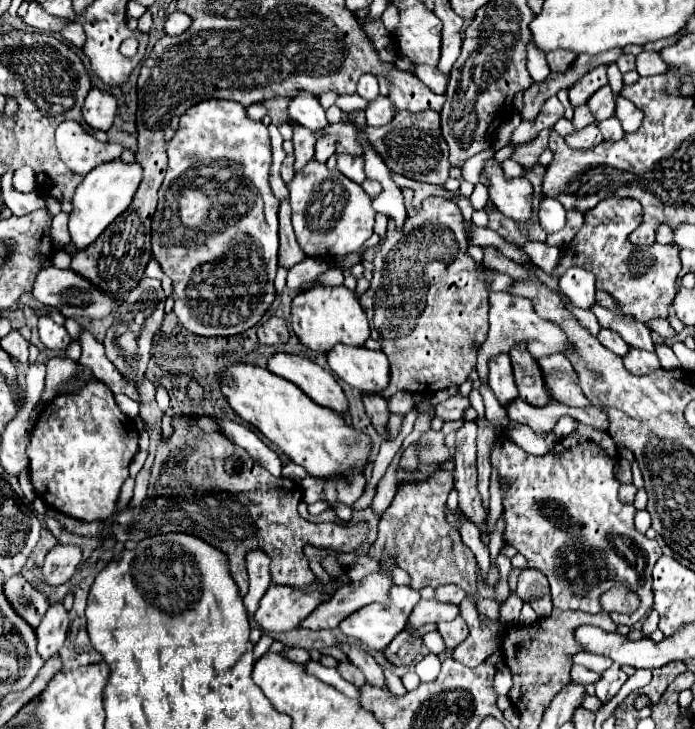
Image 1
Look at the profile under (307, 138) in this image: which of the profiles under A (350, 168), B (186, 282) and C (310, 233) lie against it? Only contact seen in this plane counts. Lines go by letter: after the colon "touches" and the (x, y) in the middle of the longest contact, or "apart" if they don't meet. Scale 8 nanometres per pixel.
A: apart
B: apart
C: touches (304, 165)

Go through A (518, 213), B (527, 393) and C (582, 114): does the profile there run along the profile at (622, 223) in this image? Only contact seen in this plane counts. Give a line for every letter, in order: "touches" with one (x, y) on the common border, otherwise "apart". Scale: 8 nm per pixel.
A: apart
B: apart
C: apart

